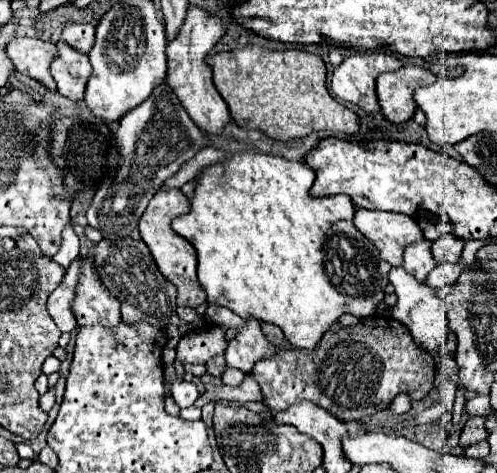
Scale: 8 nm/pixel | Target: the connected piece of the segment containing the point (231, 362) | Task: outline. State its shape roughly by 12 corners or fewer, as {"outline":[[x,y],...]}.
{"outline":[[245,319],[229,341],[225,361],[251,373],[253,363],[273,355],[261,323]]}

